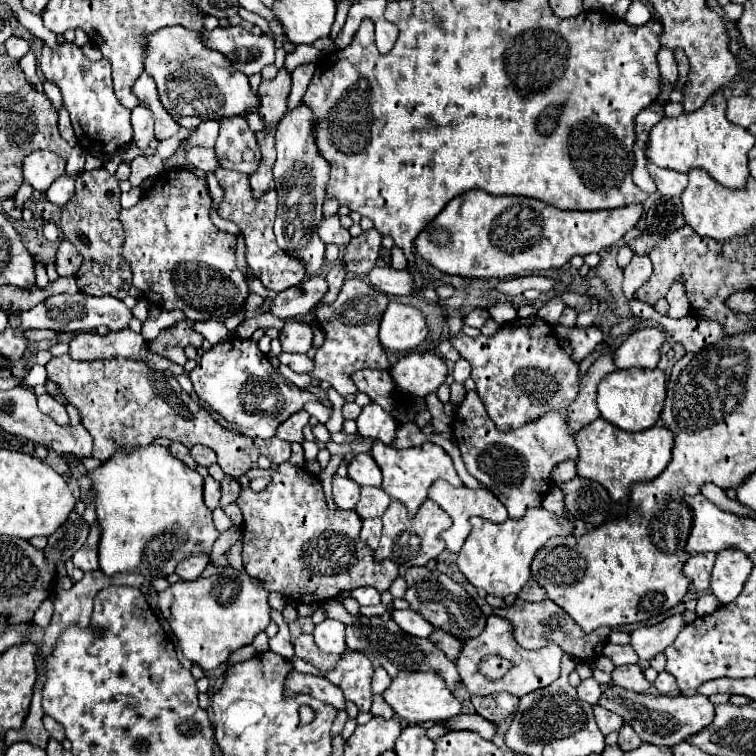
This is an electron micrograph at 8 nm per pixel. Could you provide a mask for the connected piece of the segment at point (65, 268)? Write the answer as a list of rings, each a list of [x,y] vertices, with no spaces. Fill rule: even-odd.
[[[67,240],[61,242],[59,250],[57,250],[57,260],[55,260],[55,266],[57,266],[57,274],[59,276],[75,276],[79,266],[81,266],[83,258],[81,254],[75,250],[75,246]]]

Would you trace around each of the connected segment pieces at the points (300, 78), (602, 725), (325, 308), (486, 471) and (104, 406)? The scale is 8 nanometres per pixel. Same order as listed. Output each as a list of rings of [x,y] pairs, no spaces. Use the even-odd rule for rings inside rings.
[[[303,64],[303,66],[297,66],[293,70],[293,86],[291,86],[291,94],[289,94],[289,110],[293,106],[301,104],[303,94],[307,92],[307,86],[309,86],[313,74],[315,74],[315,64]]]
[[[595,706],[595,718],[597,718],[597,726],[603,732],[603,736],[609,736],[611,732],[621,732],[623,728],[623,718],[601,706]]]
[[[359,278],[345,280],[337,300],[333,304],[319,304],[315,310],[315,318],[321,330],[325,332],[325,344],[317,350],[313,358],[315,366],[309,372],[309,376],[329,382],[341,396],[347,396],[347,394],[357,394],[357,388],[353,386],[353,380],[351,380],[351,374],[355,370],[361,370],[361,368],[389,370],[387,354],[381,348],[377,338],[379,322],[383,318],[387,304],[389,304],[389,298],[377,292],[365,280],[359,280]]]
[[[471,390],[459,404],[451,428],[467,470],[481,484],[493,490],[493,494],[497,494],[497,498],[505,504],[509,518],[513,520],[523,518],[529,508],[541,504],[543,496],[551,488],[549,474],[555,464],[565,460],[577,462],[579,458],[579,450],[575,446],[575,432],[569,430],[565,408],[547,412],[521,428],[501,432],[489,418],[477,390]]]
[[[69,354],[57,356],[47,364],[47,376],[59,386],[55,400],[71,404],[81,412],[81,424],[93,438],[93,458],[105,462],[113,450],[153,444],[157,438],[181,442],[187,448],[203,444],[217,454],[217,464],[227,476],[239,478],[251,470],[259,456],[267,456],[273,466],[289,460],[291,444],[279,438],[249,438],[223,428],[211,414],[193,400],[173,374],[153,370],[143,360],[109,358],[109,360],[73,360]]]

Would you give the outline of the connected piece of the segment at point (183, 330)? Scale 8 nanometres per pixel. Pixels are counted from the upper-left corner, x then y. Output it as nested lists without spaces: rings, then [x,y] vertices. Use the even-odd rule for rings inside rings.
[[[181,320],[173,324],[171,328],[163,330],[155,340],[147,342],[147,350],[153,354],[159,354],[169,360],[187,360],[185,346],[199,348],[205,338],[191,328],[189,320]]]

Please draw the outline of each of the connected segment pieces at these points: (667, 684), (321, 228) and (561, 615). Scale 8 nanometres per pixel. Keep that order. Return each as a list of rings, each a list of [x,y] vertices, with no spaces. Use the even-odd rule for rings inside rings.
[[[659,672],[659,676],[657,676],[657,680],[653,682],[653,686],[657,688],[657,692],[661,692],[661,694],[677,694],[679,690],[677,690],[677,682],[675,682],[675,678],[669,674],[669,672]]]
[[[333,214],[333,216],[323,218],[323,220],[319,222],[319,226],[317,226],[317,232],[319,232],[319,236],[321,236],[321,240],[323,240],[325,244],[333,242],[333,244],[337,244],[337,246],[347,246],[349,240],[351,240],[349,230],[345,230],[345,228],[341,226],[341,222],[339,222],[339,214]]]
[[[517,598],[515,604],[511,604],[507,608],[493,608],[493,614],[511,622],[513,636],[521,648],[539,650],[539,648],[547,646],[547,642],[555,642],[557,646],[561,646],[561,650],[565,654],[569,654],[577,660],[583,660],[583,662],[593,662],[602,655],[602,650],[612,631],[609,627],[599,627],[589,634],[583,632],[581,626],[575,624],[575,620],[549,598],[545,598],[541,602],[525,602],[521,598]]]

